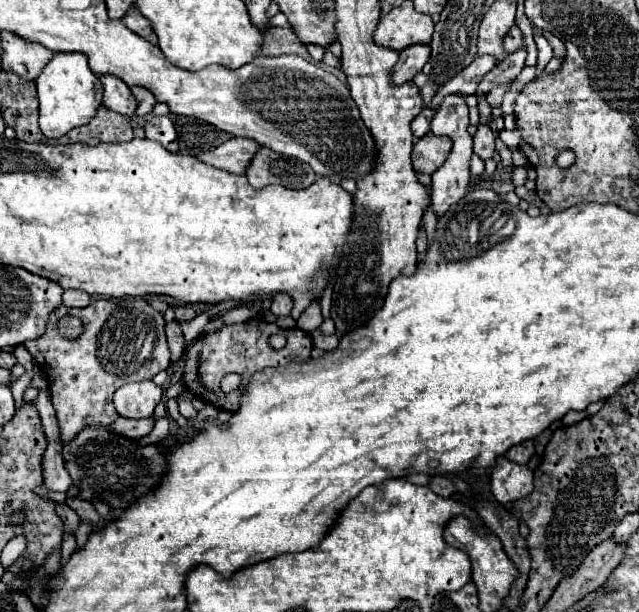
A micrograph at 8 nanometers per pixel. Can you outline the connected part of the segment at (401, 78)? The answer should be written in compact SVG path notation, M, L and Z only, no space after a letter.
M422 43L402 49L400 59L392 71L392 81L396 81L396 83L412 81L412 77L422 69L422 65L428 61L428 57L430 57L430 47L422 45Z

